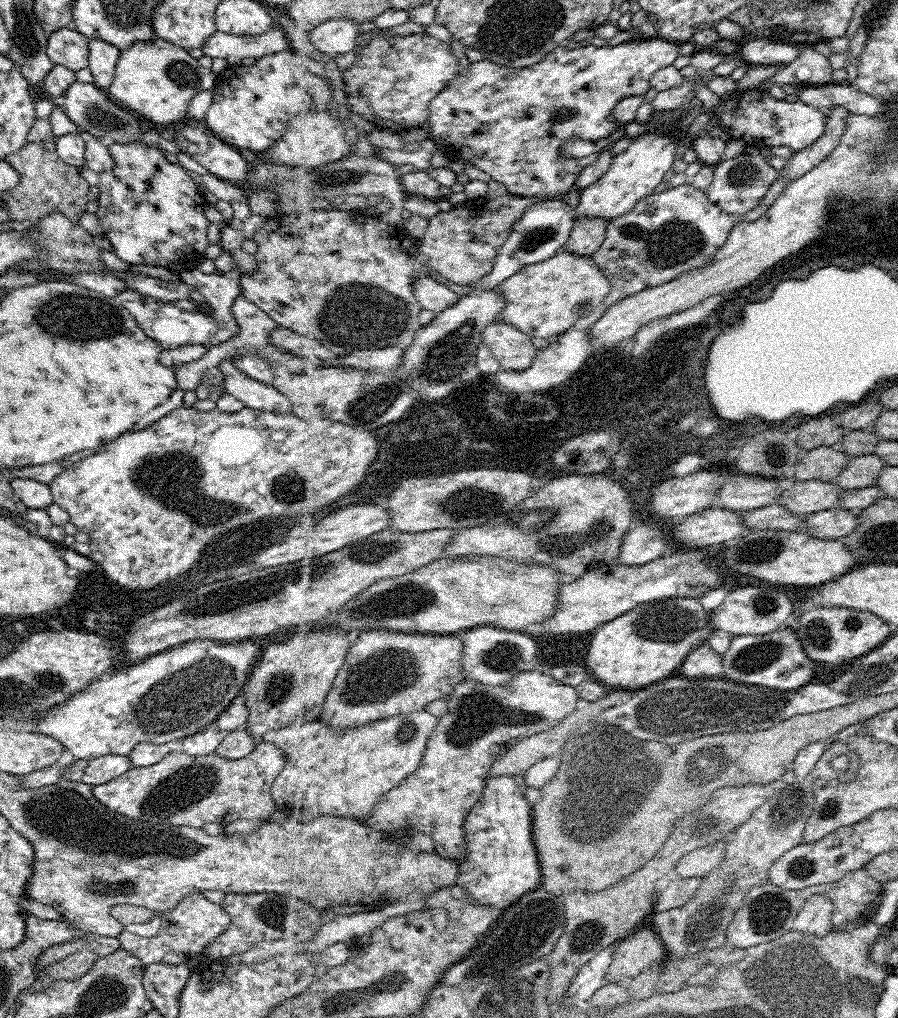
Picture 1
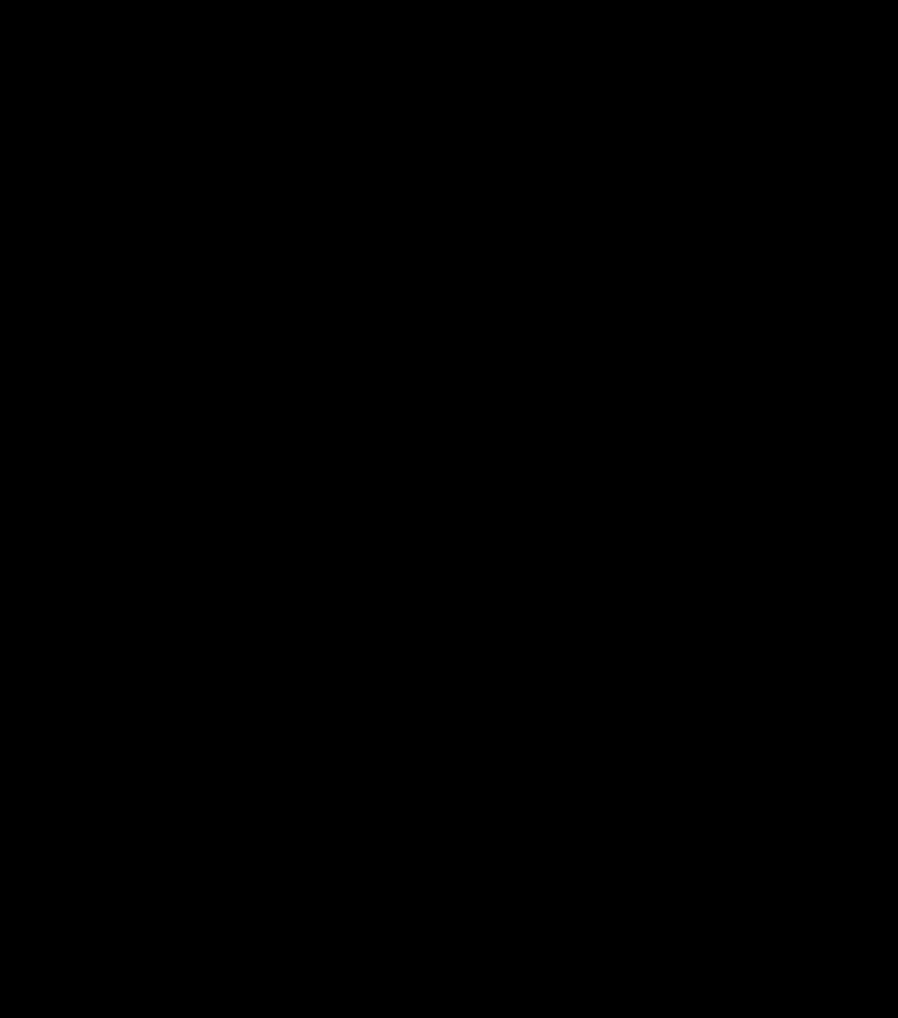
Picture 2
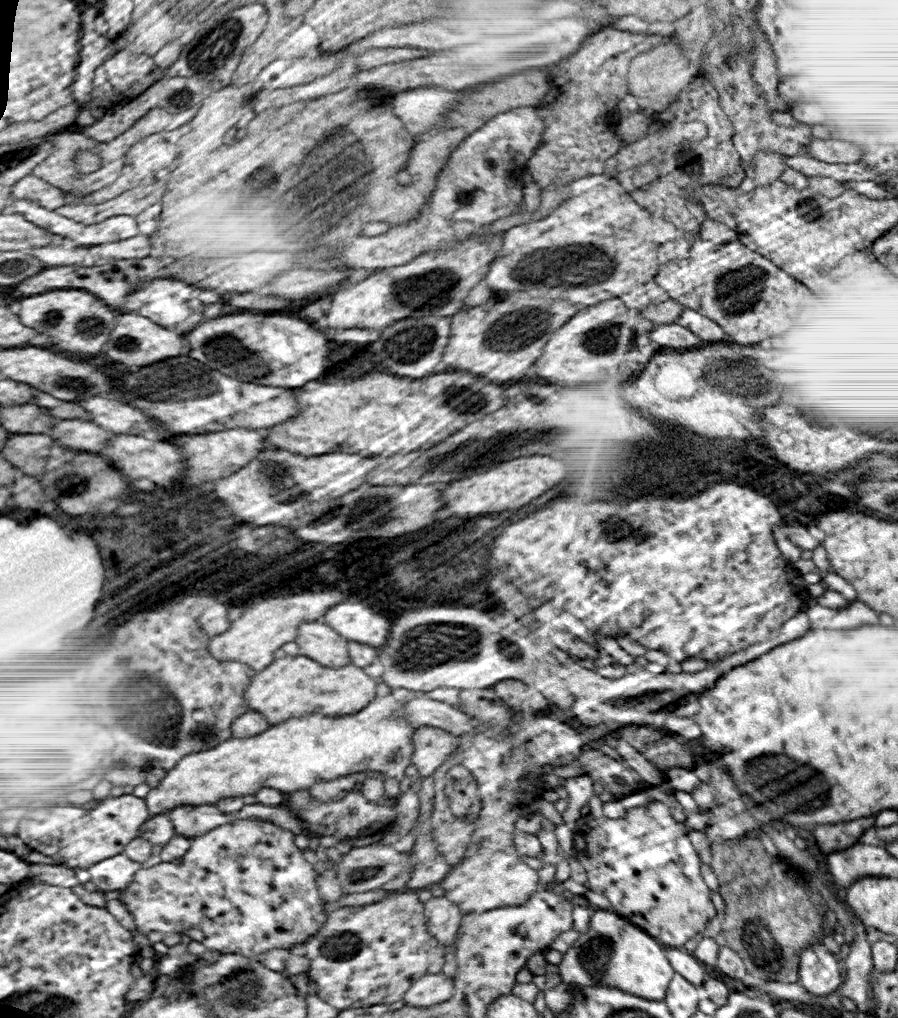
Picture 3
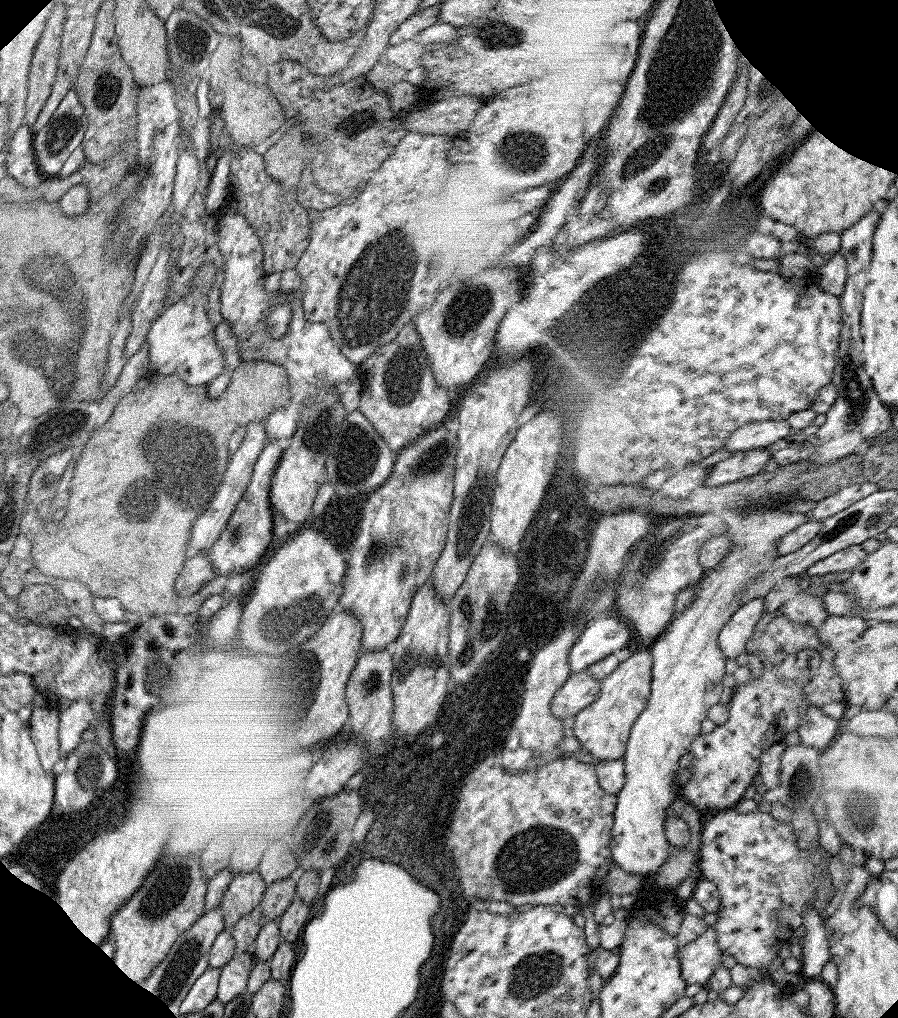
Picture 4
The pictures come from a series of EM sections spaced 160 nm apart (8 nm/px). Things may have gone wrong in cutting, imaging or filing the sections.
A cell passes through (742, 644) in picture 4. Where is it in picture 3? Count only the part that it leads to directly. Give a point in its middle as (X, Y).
(429, 746)

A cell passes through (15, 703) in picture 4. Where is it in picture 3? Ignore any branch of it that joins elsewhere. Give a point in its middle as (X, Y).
(27, 187)

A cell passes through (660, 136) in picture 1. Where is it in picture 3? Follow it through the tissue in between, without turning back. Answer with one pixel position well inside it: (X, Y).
(298, 752)

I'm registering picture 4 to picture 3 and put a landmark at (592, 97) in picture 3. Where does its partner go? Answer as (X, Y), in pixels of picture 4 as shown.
(244, 179)

